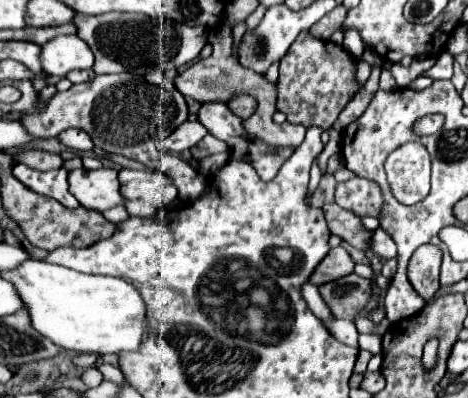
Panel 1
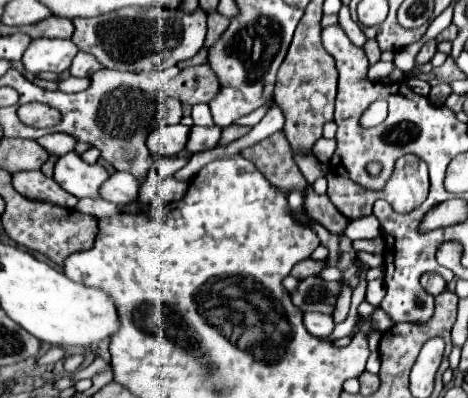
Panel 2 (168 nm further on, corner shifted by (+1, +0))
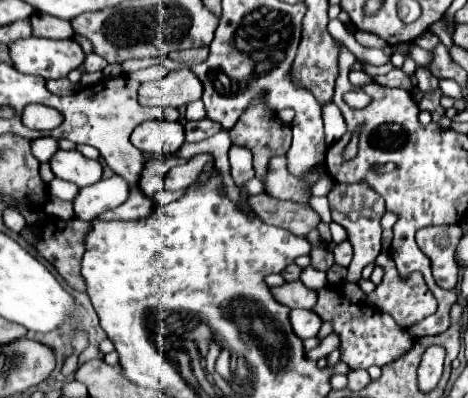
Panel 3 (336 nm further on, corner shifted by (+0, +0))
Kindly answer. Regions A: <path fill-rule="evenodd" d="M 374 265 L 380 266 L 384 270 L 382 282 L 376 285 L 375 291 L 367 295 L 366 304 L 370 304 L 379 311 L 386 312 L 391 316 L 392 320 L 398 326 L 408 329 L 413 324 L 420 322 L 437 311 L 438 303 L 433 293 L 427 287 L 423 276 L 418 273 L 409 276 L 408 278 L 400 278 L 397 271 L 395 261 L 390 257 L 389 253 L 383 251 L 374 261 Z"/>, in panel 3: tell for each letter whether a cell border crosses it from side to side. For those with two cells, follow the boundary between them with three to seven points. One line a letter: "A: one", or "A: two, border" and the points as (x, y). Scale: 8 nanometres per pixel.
A: one

